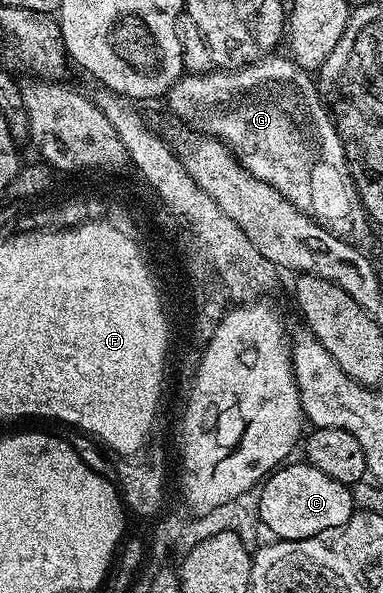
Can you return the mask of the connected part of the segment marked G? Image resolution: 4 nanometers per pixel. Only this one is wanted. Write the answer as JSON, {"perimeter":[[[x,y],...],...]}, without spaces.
{"perimeter":[[[270,55],[267,57],[261,58],[259,61],[251,61],[241,66],[239,69],[217,69],[216,71],[210,71],[207,73],[190,73],[188,75],[182,75],[181,78],[179,78],[176,83],[174,83],[171,88],[169,88],[168,94],[167,94],[167,100],[169,100],[169,109],[171,112],[174,113],[175,116],[178,117],[181,121],[186,121],[187,124],[189,124],[188,128],[193,131],[200,131],[202,133],[209,134],[210,137],[218,137],[220,141],[225,142],[226,145],[229,146],[229,150],[237,156],[237,161],[241,166],[246,169],[247,171],[251,171],[251,175],[255,175],[259,179],[263,179],[263,183],[267,183],[271,187],[275,187],[275,191],[279,191],[284,197],[291,202],[292,205],[294,205],[299,211],[303,211],[305,214],[308,215],[309,218],[311,218],[312,221],[317,221],[321,224],[321,226],[325,229],[329,229],[332,231],[332,233],[337,234],[338,237],[343,237],[346,239],[353,239],[353,236],[356,235],[356,233],[361,233],[365,229],[365,225],[367,226],[367,214],[364,209],[361,208],[361,196],[357,194],[357,189],[353,186],[353,176],[349,173],[349,164],[347,163],[347,155],[345,154],[345,148],[343,147],[343,143],[339,139],[339,135],[337,134],[337,126],[335,124],[334,118],[331,116],[331,113],[328,113],[327,110],[325,110],[325,105],[323,102],[321,102],[321,97],[319,94],[317,94],[318,86],[315,84],[313,86],[313,81],[308,72],[306,70],[299,68],[293,60],[291,60],[288,56],[282,55],[282,57],[277,57],[278,55]]]}

